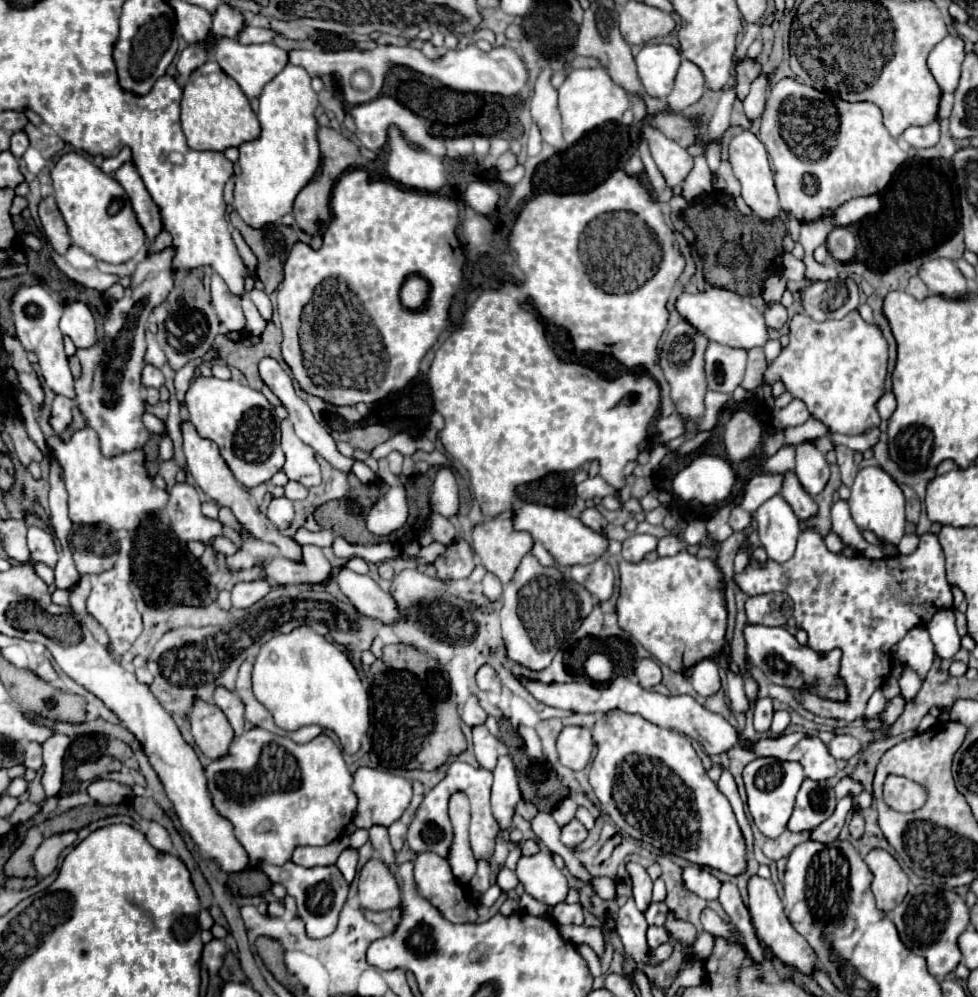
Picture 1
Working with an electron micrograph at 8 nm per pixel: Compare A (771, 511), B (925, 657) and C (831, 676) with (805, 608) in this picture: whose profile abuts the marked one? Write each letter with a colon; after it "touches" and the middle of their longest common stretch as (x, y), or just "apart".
A: touches (792, 554)
B: touches (903, 637)
C: touches (839, 674)

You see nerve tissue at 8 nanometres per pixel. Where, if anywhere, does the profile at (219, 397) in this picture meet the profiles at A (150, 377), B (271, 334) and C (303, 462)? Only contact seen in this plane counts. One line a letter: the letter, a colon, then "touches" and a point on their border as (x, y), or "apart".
A: apart
B: touches (255, 389)
C: touches (280, 445)

